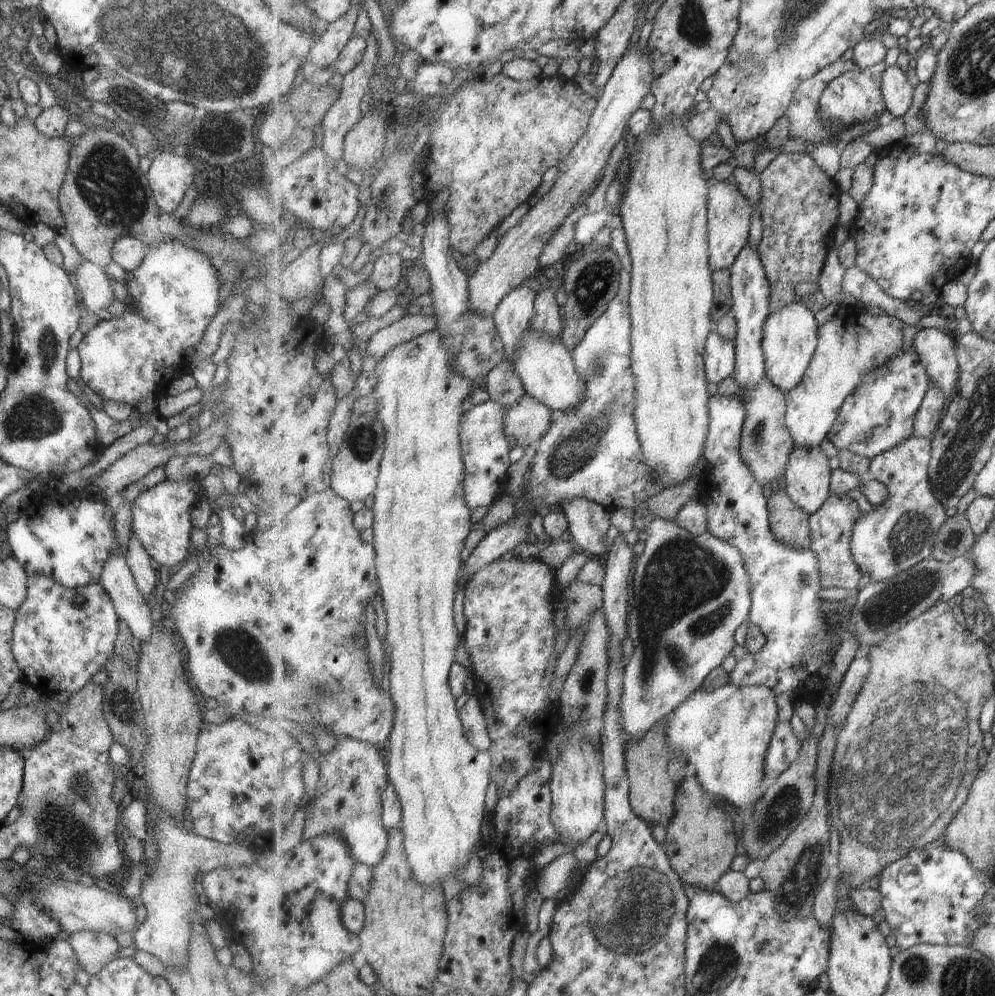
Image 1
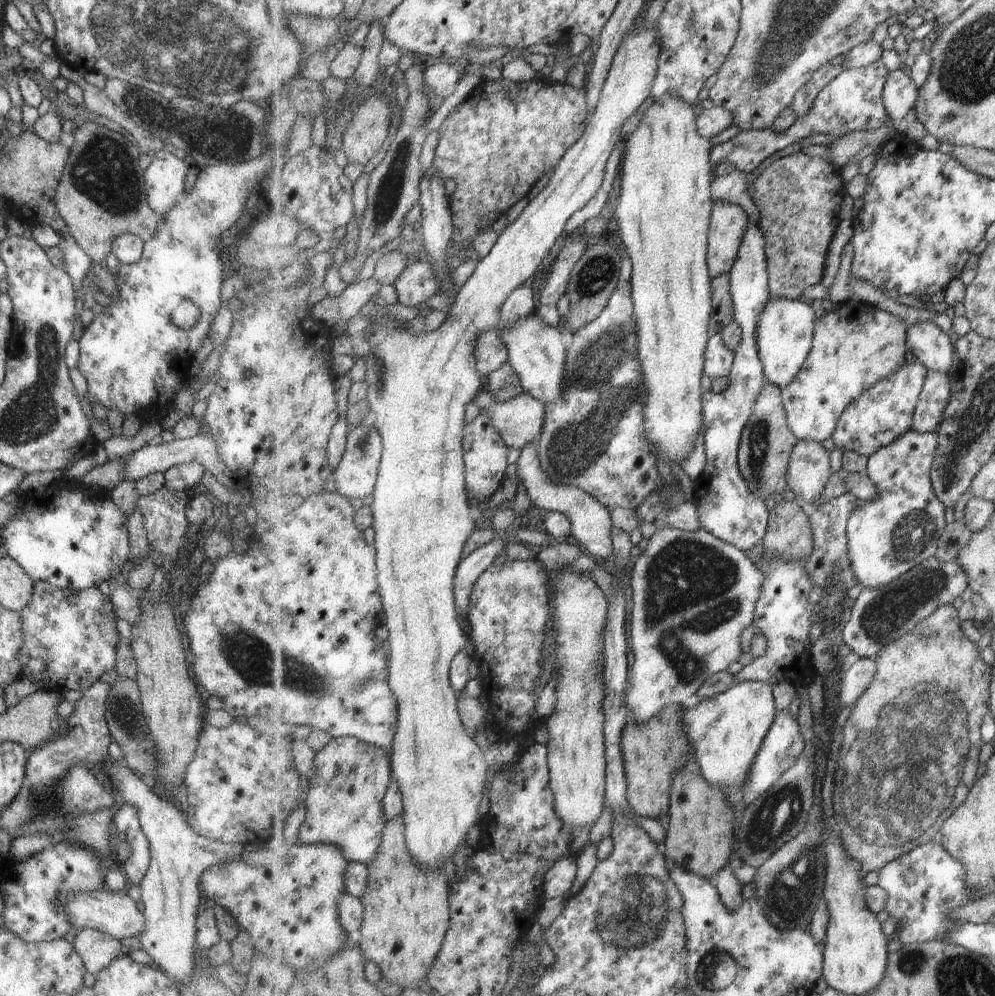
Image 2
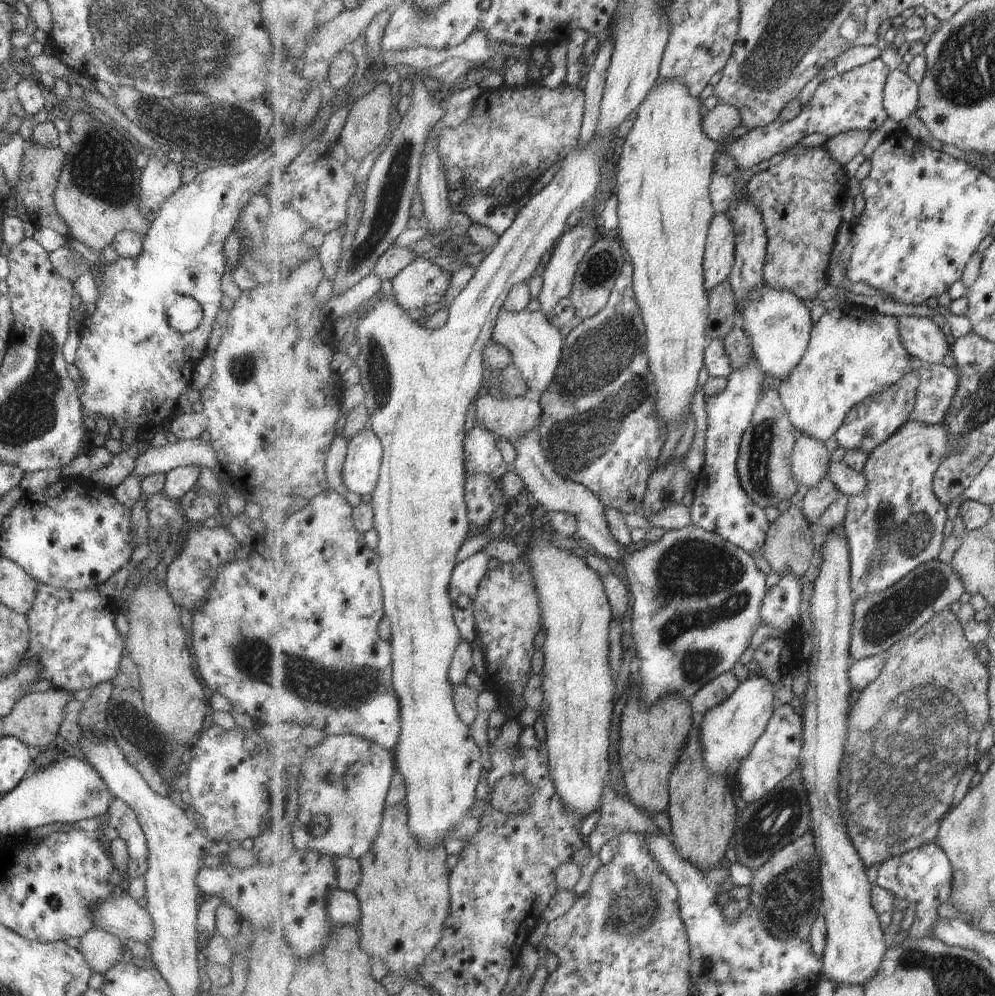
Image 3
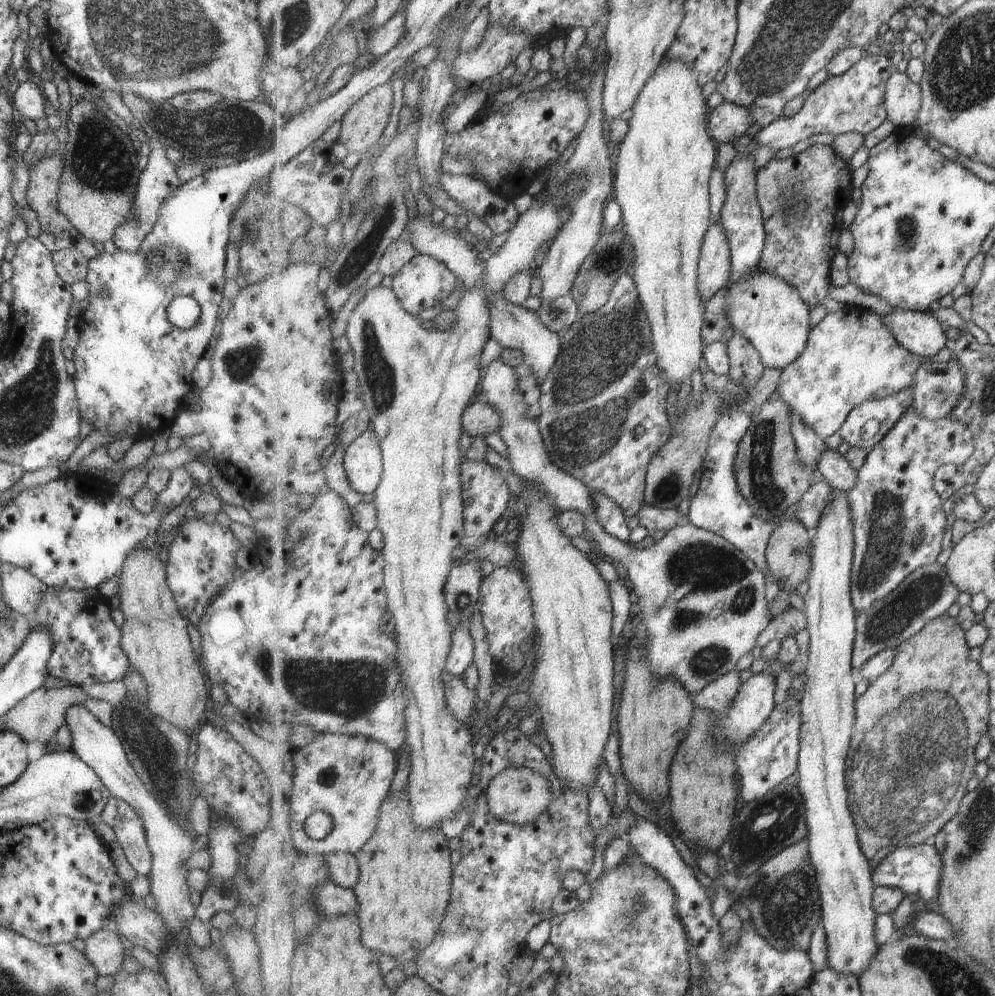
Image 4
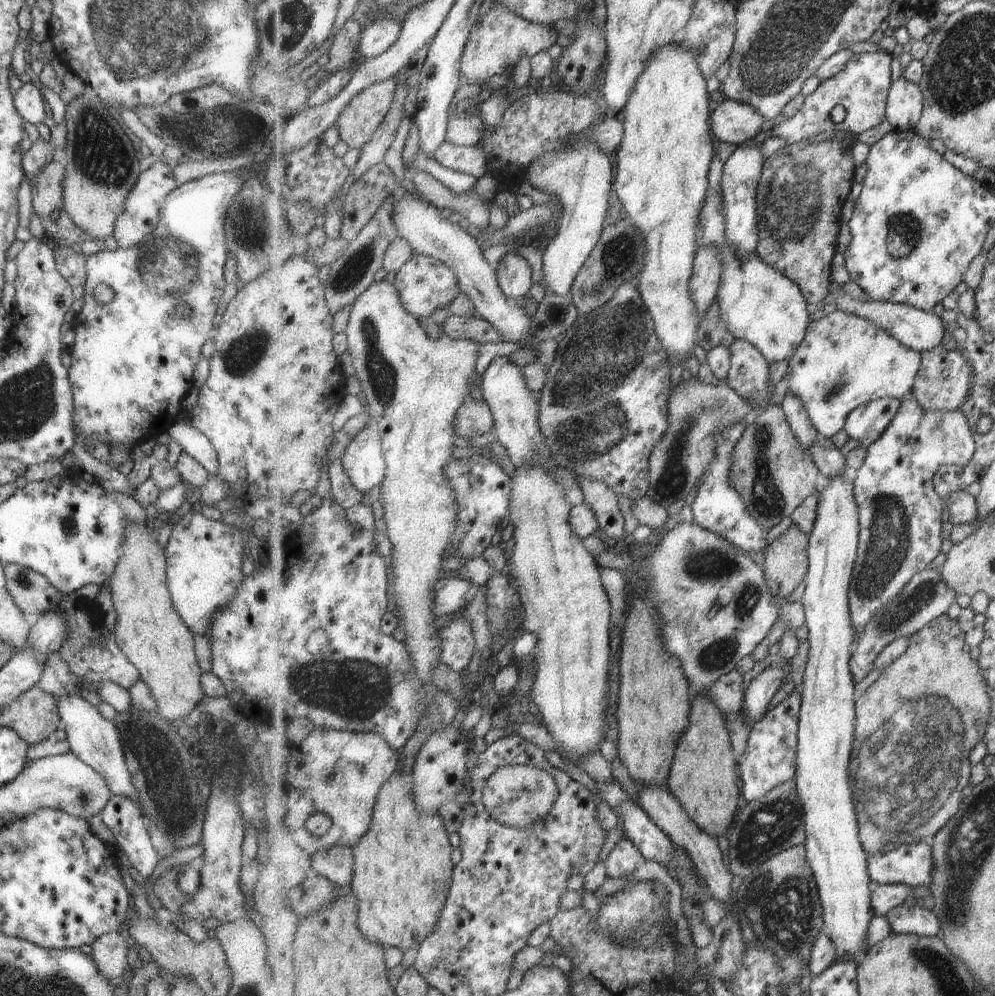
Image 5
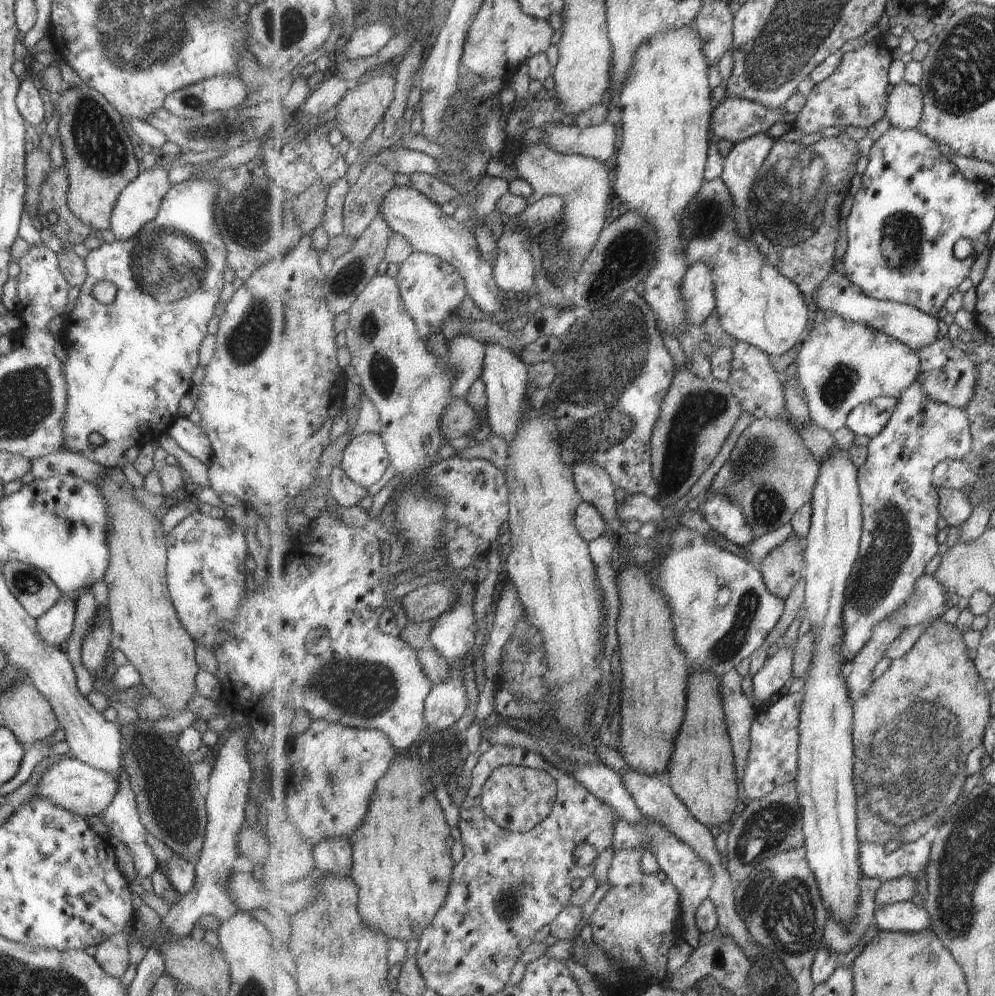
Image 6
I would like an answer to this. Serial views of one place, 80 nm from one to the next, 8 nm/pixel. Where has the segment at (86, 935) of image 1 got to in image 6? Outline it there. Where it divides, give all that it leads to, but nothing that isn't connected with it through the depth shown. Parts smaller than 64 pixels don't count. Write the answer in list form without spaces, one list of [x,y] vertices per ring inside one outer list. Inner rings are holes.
[[[124,932],[111,935],[95,947],[94,959],[97,964],[109,976],[119,979],[131,963],[128,957],[128,942]]]

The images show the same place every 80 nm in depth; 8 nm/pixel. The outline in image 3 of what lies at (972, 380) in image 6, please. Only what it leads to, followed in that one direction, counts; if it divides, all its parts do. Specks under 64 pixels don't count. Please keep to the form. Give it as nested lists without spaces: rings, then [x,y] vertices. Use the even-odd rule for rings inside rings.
[[[924,363],[915,372],[920,383],[913,419],[926,425],[941,425],[958,391],[959,367]]]

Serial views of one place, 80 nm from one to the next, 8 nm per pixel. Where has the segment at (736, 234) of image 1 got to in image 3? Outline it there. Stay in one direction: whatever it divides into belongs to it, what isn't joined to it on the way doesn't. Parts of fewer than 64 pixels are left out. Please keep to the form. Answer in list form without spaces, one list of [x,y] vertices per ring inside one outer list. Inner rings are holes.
[[[725,210],[714,216],[706,244],[704,275],[709,294],[716,286],[730,278],[736,261],[735,253],[736,230]]]

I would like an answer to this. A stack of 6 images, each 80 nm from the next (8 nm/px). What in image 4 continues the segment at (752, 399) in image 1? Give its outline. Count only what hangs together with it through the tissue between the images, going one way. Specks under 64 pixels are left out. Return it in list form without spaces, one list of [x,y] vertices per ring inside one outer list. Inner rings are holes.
[[[768,400],[743,437],[735,463],[739,490],[755,514],[769,523],[778,523],[793,504],[797,506],[817,477],[817,472],[806,467],[799,458],[790,418],[791,410],[785,400]]]

